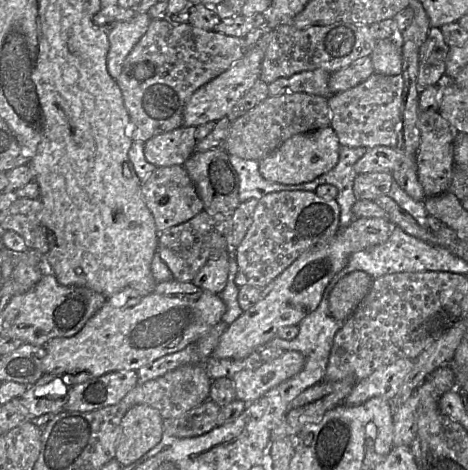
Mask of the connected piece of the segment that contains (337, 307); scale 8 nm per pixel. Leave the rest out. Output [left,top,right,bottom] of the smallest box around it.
[328,271,372,322]

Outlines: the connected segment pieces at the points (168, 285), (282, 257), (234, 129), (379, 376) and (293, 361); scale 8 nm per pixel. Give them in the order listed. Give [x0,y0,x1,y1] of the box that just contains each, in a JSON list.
[[42,279,226,387],[235,191,340,289],[223,92,331,161],[343,358,414,406],[233,351,305,405]]

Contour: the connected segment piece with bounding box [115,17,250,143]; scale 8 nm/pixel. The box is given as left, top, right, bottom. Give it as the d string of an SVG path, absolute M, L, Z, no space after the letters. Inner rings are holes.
M169 17L153 19L146 33L124 60L120 76L115 79L121 89L124 104L130 117L130 137L132 140L145 143L159 134L181 127L183 109L191 95L240 60L249 48L244 37L229 36L215 30L203 30L189 22L174 23ZM143 61L150 62L154 66L155 72L151 78L140 82L133 77L132 69L134 65Z

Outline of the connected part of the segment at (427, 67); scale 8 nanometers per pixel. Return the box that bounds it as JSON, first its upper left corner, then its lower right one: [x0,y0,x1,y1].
[417,27,450,93]

